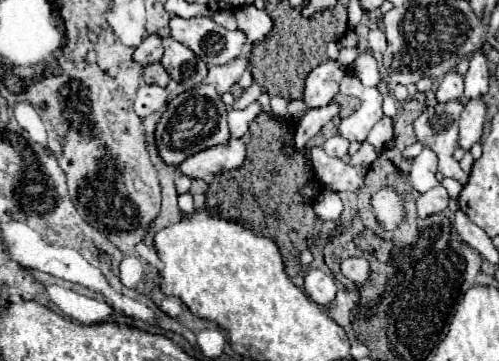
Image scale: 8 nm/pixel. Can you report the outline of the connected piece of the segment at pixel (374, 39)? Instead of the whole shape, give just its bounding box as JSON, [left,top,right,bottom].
[368,29,386,53]

